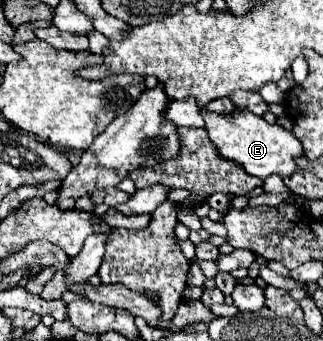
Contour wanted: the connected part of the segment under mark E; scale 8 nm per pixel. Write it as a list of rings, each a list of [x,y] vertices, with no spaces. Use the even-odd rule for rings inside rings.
[[[202,110],[202,114],[206,116],[208,136],[216,144],[220,154],[228,160],[238,162],[248,174],[264,180],[270,174],[286,178],[298,170],[296,160],[304,158],[304,148],[302,142],[290,130],[278,124],[268,124],[264,118],[244,110],[234,112],[234,116],[218,116],[208,110]]]

